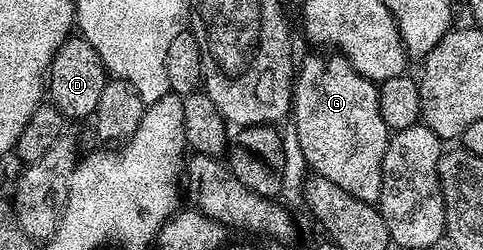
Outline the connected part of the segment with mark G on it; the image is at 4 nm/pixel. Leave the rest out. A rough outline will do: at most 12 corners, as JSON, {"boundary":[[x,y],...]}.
{"boundary":[[307,55],[293,83],[314,174],[378,204],[389,128],[346,55]]}

